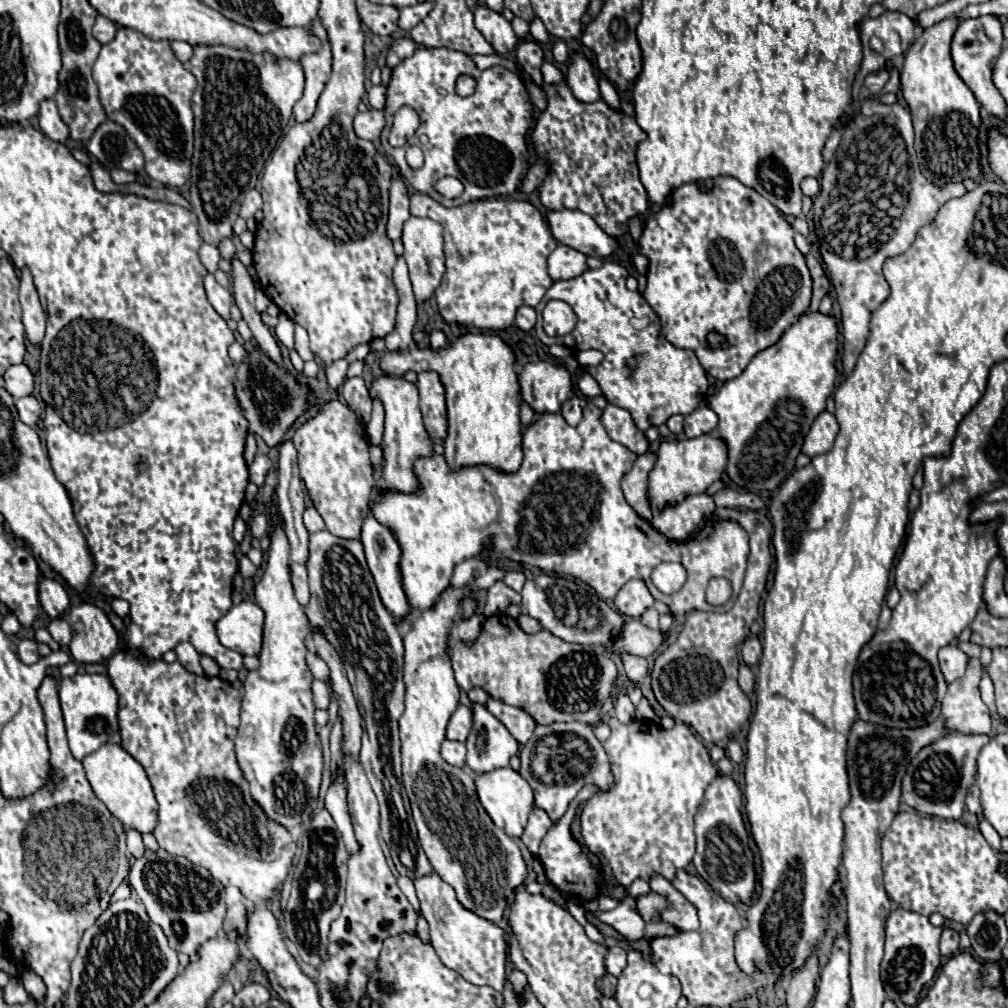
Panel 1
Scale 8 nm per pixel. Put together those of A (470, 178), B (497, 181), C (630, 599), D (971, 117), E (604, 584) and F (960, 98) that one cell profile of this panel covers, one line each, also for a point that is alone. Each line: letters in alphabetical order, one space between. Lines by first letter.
A B
C
D F
E

